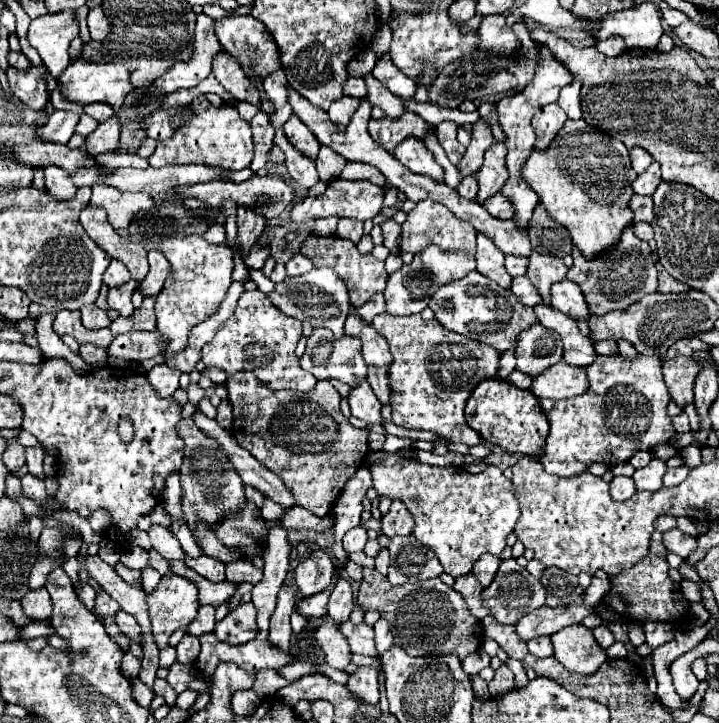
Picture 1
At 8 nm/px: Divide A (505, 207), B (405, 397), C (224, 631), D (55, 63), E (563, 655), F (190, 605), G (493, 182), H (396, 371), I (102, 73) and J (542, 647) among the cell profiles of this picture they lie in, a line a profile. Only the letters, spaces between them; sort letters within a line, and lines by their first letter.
A
B H
C
D
E
F
G
I
J

